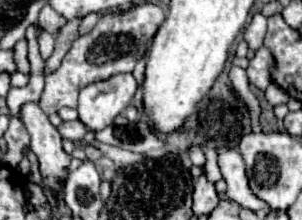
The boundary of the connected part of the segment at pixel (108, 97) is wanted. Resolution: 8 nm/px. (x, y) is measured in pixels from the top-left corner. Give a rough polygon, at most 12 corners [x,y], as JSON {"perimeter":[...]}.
{"perimeter":[[132,73],[86,85],[78,119],[102,131],[128,107]]}

